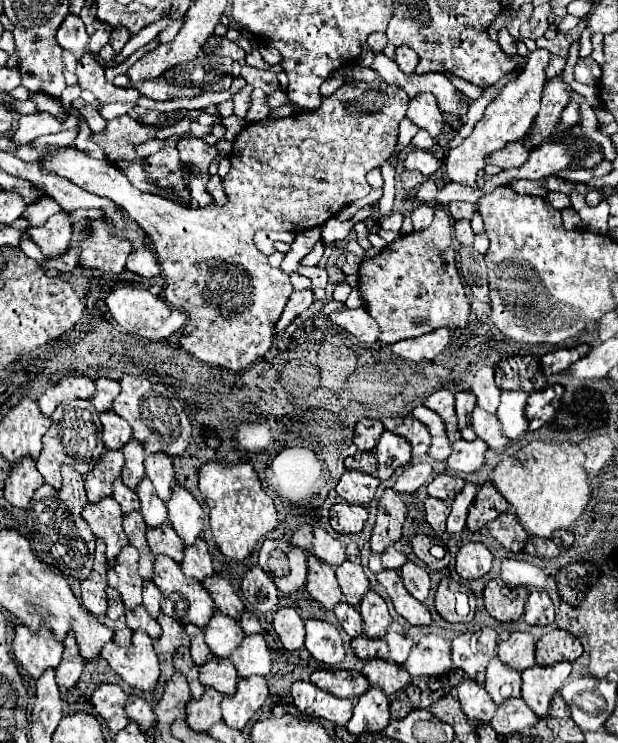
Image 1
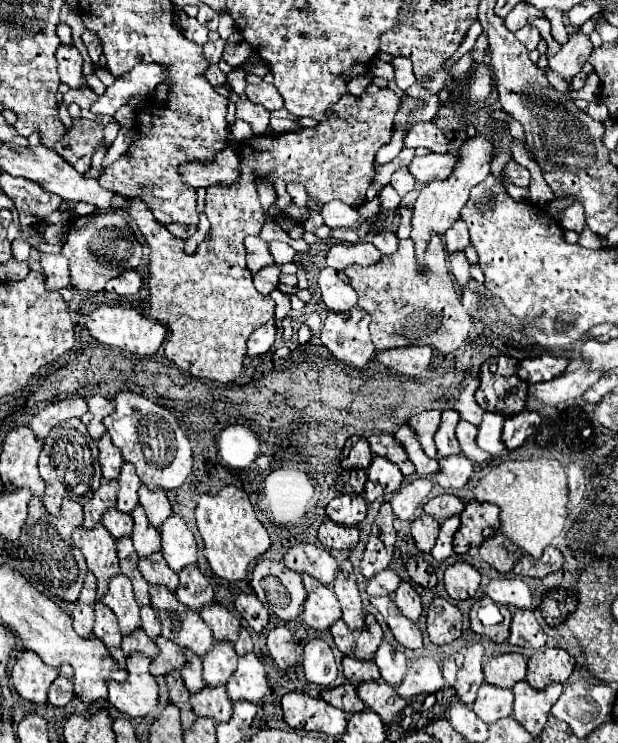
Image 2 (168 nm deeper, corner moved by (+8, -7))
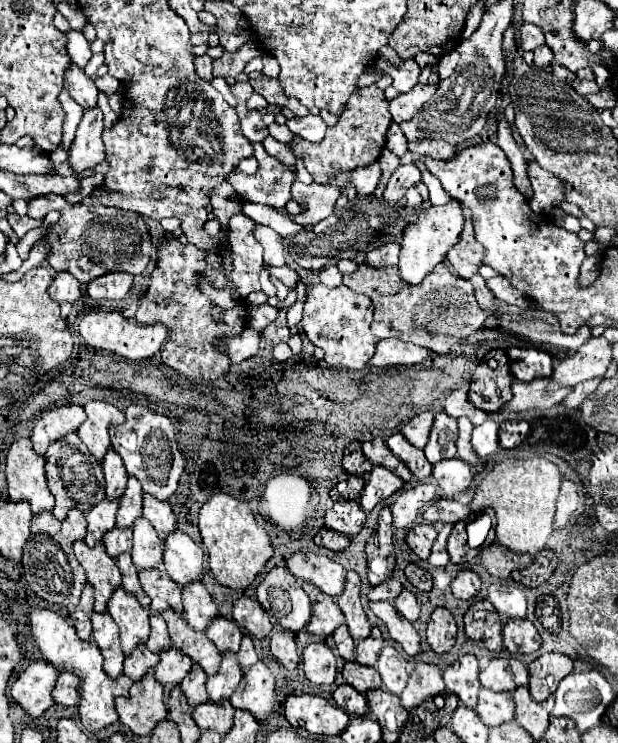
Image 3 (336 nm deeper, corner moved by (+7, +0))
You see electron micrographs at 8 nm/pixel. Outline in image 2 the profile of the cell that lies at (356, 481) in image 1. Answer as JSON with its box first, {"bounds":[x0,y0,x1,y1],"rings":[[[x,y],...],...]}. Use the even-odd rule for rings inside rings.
{"bounds":[326,493,366,525],"rings":[[[342,493],[328,503],[326,515],[340,525],[358,525],[366,517],[366,499],[358,493]]]}

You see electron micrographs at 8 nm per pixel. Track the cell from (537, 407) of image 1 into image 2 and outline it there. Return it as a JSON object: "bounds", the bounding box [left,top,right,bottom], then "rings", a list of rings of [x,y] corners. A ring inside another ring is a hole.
{"bounds":[502,411,540,449],"rings":[[[520,411],[512,417],[506,417],[504,421],[504,431],[502,431],[502,441],[508,449],[520,447],[540,425],[540,413],[536,411]]]}

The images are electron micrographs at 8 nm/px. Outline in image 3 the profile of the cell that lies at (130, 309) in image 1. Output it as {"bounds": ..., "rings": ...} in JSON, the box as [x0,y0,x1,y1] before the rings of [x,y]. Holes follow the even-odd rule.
{"bounds":[79,312,167,362],"rings":[[[89,312],[89,314],[85,314],[79,322],[79,334],[83,336],[83,340],[89,346],[117,354],[117,356],[133,360],[133,362],[143,362],[143,360],[151,358],[167,342],[167,328],[163,324],[139,326],[135,322],[129,322],[121,312]]]}

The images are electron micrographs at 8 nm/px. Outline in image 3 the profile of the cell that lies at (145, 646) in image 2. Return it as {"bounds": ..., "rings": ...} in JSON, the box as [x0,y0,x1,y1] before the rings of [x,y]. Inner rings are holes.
{"bounds":[123,646,159,682],"rings":[[[139,646],[133,650],[133,654],[129,658],[125,658],[125,668],[123,674],[129,676],[133,682],[139,682],[151,668],[155,668],[159,662],[159,656],[153,654],[151,650],[147,650],[147,646]]]}

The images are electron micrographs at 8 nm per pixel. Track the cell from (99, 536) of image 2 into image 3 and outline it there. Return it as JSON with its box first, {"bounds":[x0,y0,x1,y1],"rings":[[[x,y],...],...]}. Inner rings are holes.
{"bounds":[73,542,121,612],"rings":[[[75,542],[73,552],[87,574],[87,582],[93,586],[95,612],[105,612],[111,594],[121,586],[121,572],[115,560],[107,556],[101,542],[95,548],[89,548],[85,542]]]}

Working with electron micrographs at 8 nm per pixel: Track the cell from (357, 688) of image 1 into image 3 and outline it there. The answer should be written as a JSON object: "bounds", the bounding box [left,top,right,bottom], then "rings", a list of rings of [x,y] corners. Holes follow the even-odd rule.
{"bounds":[333,684,369,716],"rings":[[[349,684],[339,686],[333,694],[333,700],[341,710],[345,710],[351,716],[367,716],[369,714],[369,706],[367,706],[365,696],[359,694],[357,690],[353,690],[353,686],[349,686]]]}

